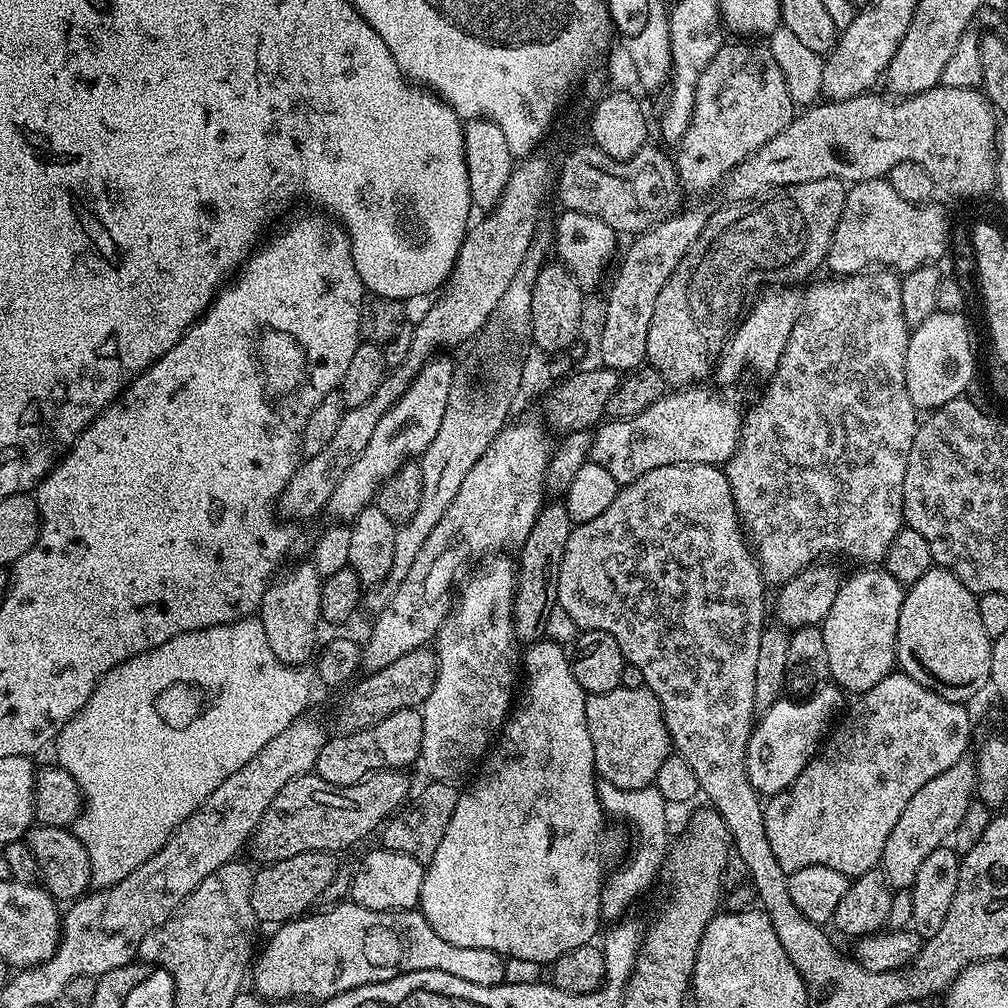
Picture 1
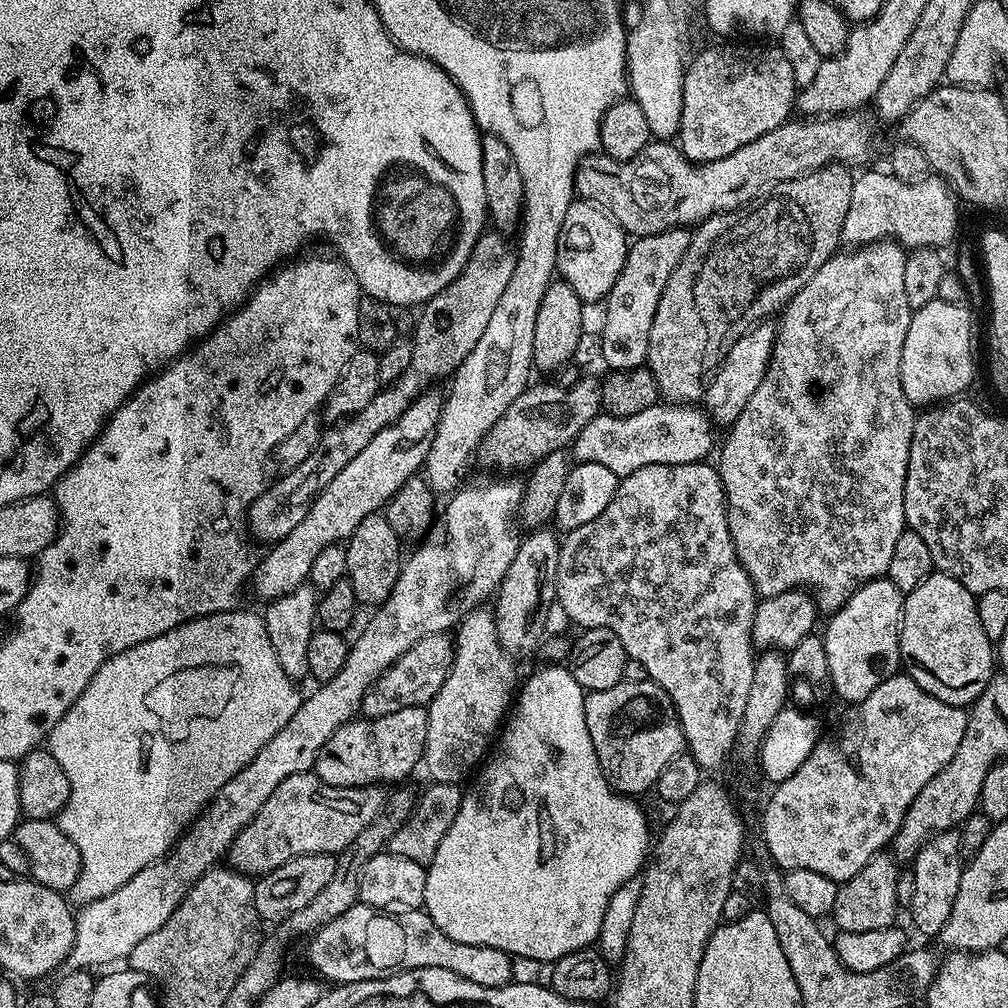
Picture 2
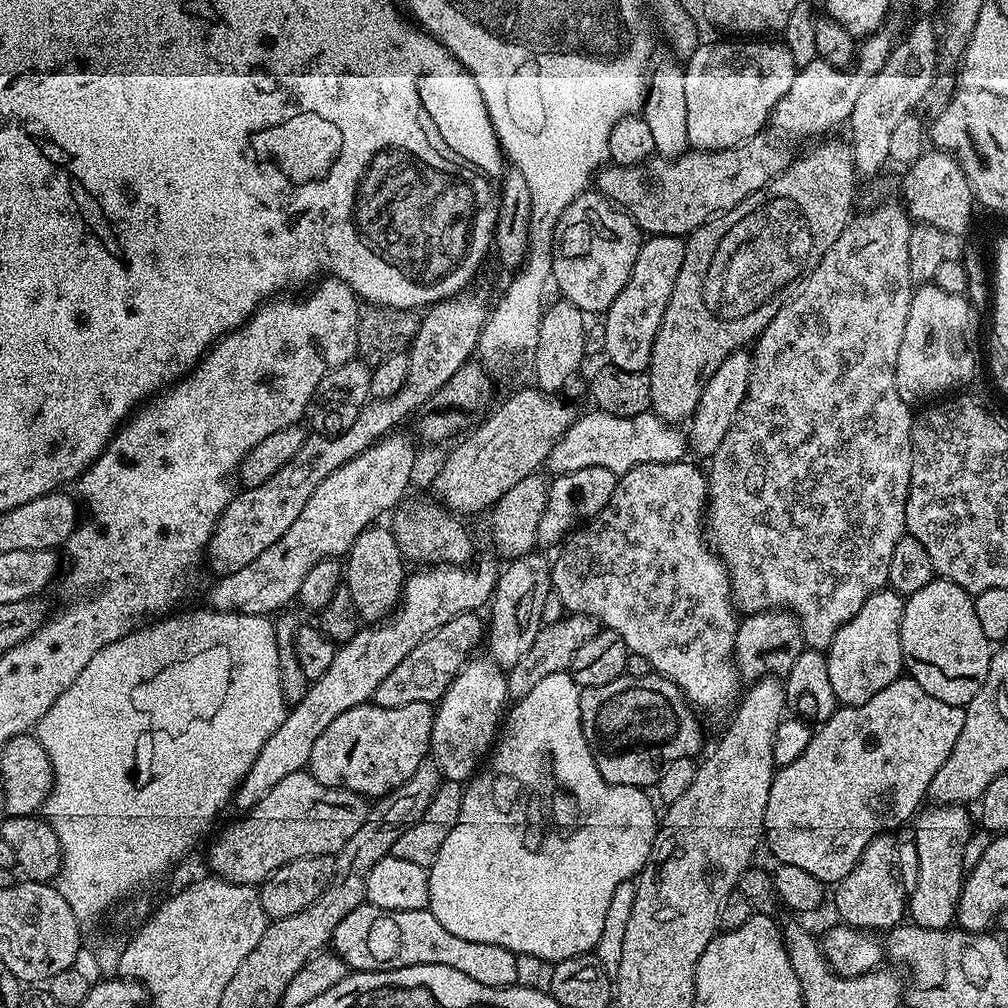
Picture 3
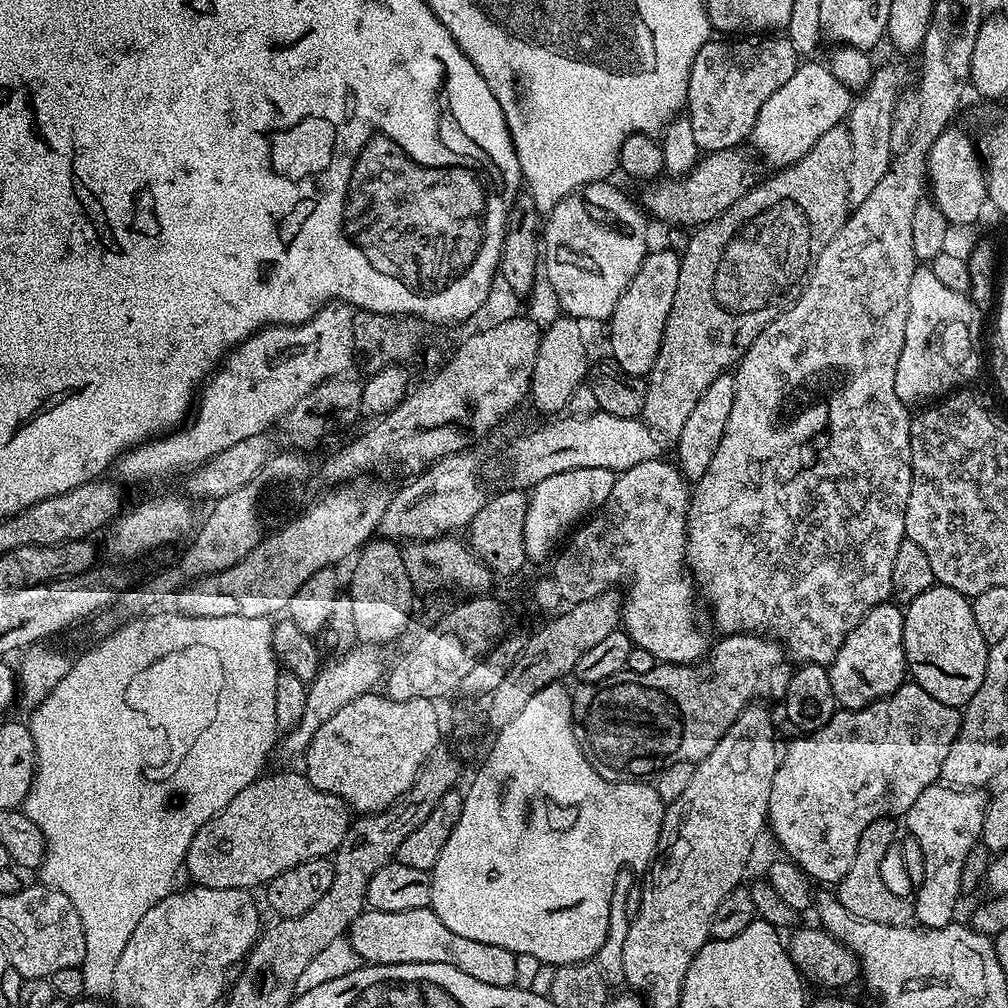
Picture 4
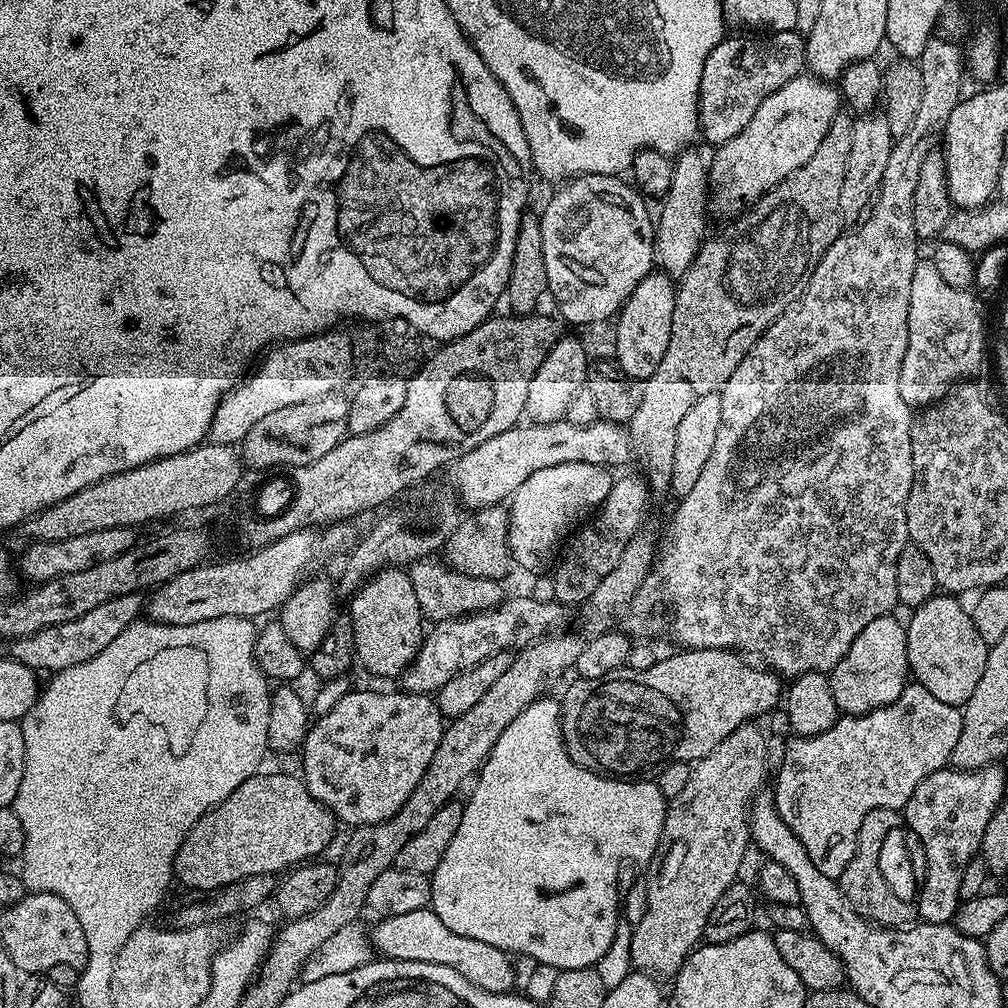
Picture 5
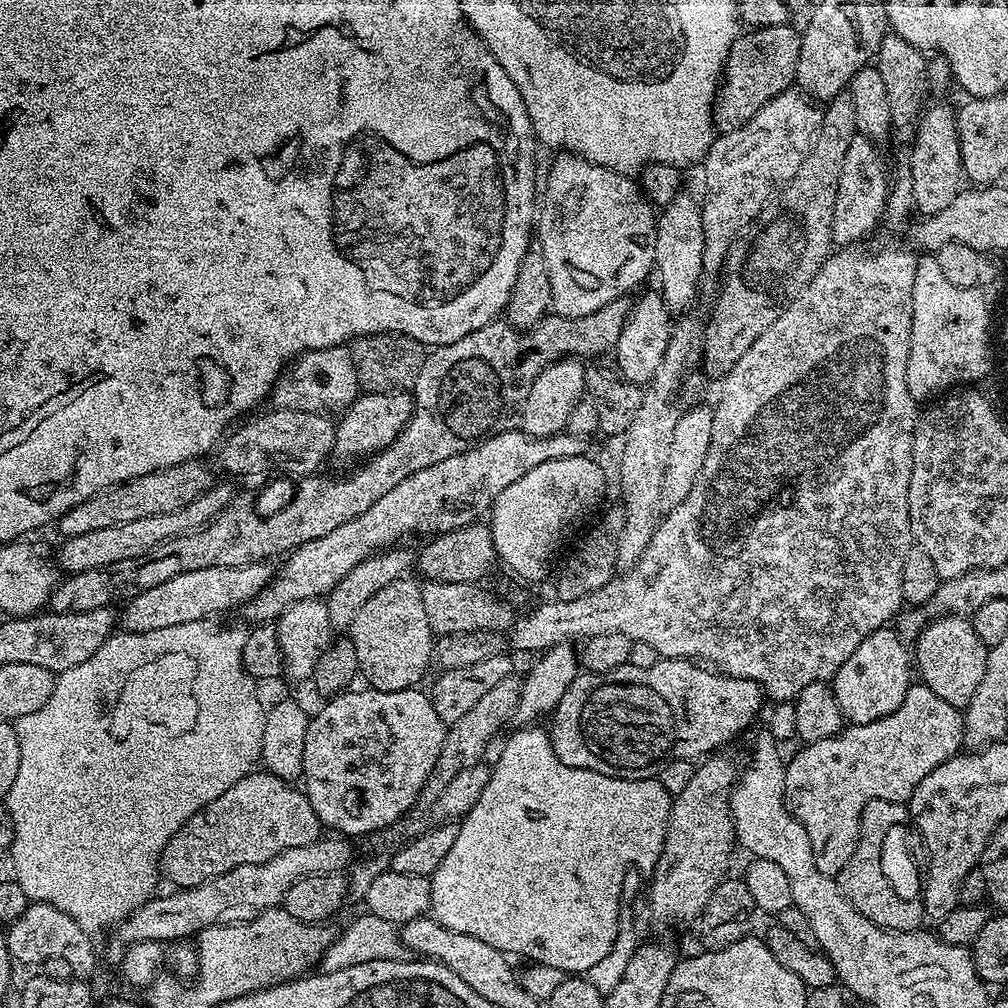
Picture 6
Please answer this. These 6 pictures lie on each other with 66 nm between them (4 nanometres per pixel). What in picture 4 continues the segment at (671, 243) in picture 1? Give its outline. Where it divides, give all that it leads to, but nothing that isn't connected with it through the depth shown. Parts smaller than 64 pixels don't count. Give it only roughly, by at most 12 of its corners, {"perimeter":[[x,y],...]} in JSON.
{"perimeter":[[649,251],[607,325],[611,359],[647,377],[678,290],[679,251]]}

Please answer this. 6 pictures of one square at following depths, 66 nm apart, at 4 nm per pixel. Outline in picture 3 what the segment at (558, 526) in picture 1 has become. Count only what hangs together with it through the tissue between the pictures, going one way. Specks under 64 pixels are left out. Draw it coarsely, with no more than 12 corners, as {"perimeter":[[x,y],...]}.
{"perimeter":[[533,550],[497,575],[487,655],[522,662],[544,624],[549,557]]}

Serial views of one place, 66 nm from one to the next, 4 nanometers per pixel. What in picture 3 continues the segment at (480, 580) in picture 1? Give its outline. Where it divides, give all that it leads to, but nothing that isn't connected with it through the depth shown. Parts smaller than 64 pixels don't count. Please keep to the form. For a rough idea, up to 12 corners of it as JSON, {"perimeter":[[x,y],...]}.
{"perimeter":[[469,660],[434,708],[430,760],[471,781],[502,728],[505,669]]}

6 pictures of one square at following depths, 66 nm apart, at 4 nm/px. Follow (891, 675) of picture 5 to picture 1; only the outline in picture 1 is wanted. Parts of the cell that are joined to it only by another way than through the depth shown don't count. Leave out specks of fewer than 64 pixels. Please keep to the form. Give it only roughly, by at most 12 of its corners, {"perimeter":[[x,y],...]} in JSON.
{"perimeter":[[841,583],[823,622],[831,683],[869,692],[897,667],[905,585]]}

